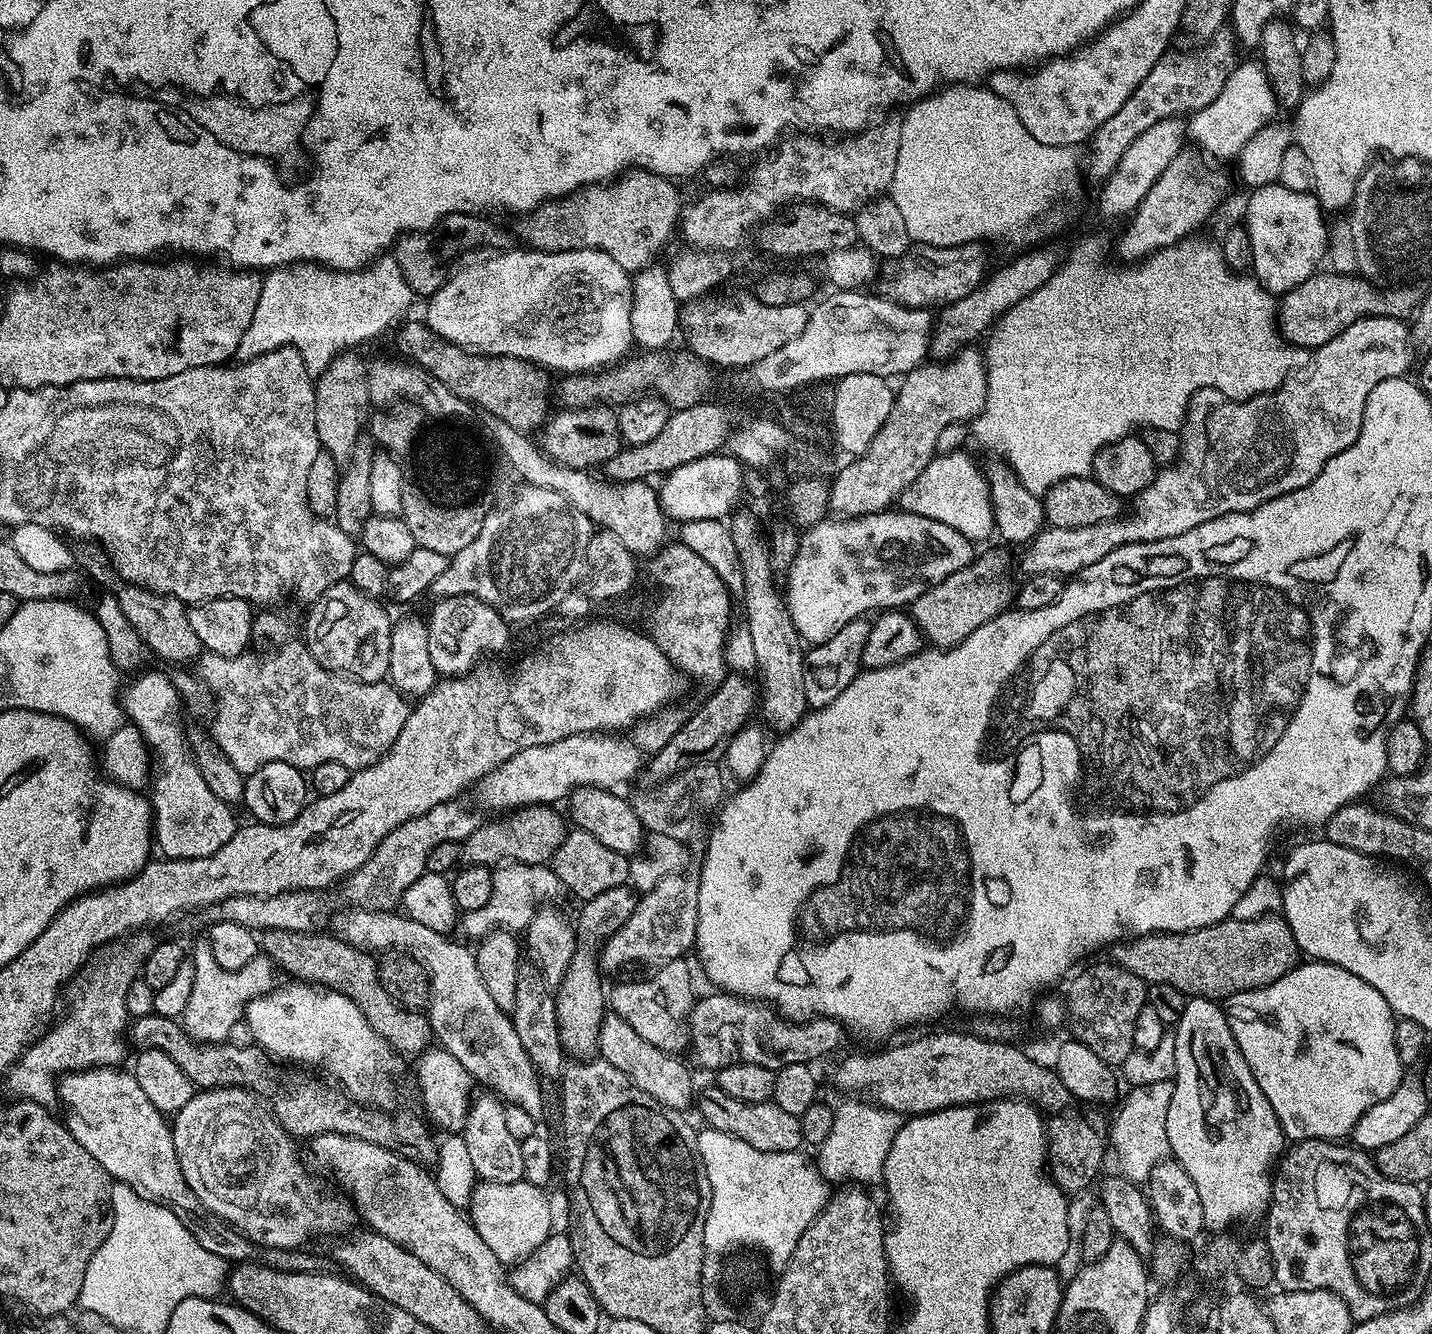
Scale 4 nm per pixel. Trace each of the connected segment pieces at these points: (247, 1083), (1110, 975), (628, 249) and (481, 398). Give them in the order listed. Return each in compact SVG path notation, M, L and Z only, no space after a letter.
M153 1014L135 1017L130 1024L130 1040L133 1045L135 1045L134 1043L137 1044L137 1049L153 1048L154 1050L162 1050L166 1054L170 1054L170 1058L174 1058L174 1062L178 1062L178 1066L182 1066L182 1074L186 1074L186 1078L190 1078L192 1085L200 1090L207 1090L209 1088L239 1088L243 1086L260 1094L263 1093L263 1088L268 1084L268 1063L270 1063L270 1060L263 1048L259 1046L239 1048L238 1045L232 1044L233 1042L216 1042L209 1046L207 1043L201 1042L185 1032L183 1027L170 1016Z
M1115 962L1108 964L1092 964L1084 968L1072 980L1066 996L1066 1024L1072 1027L1071 1035L1084 1043L1109 1066L1120 1066L1134 1051L1134 1022L1138 1022L1138 1014L1148 1002L1148 985L1142 978L1130 974Z
M630 168L603 184L588 184L568 196L547 200L517 219L516 232L529 249L537 252L593 248L610 254L622 270L635 274L659 257L660 247L681 223L682 204L680 208L680 196L672 184L667 176Z
M405 319L395 329L396 348L400 351L397 353L401 357L425 368L430 375L438 378L438 382L454 390L454 394L470 406L476 407L477 404L485 413L497 415L520 432L531 433L531 428L539 429L545 423L549 415L549 373L539 364L509 356L484 356L480 352L470 352L454 342L442 340L423 319L412 319Z

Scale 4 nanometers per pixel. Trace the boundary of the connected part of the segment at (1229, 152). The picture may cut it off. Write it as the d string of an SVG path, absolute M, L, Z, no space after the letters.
M1237 63L1232 73L1226 78L1218 98L1210 102L1202 110L1191 113L1186 124L1186 136L1189 141L1196 143L1204 152L1217 156L1220 160L1230 161L1240 155L1246 142L1262 130L1267 124L1273 123L1275 112L1278 112L1276 95L1264 72L1264 65Z

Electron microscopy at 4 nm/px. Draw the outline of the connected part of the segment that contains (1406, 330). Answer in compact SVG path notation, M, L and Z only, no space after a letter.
M1368 316L1364 320L1354 322L1342 334L1338 334L1330 342L1326 342L1321 348L1315 349L1311 353L1312 361L1305 368L1300 368L1297 372L1292 372L1283 377L1280 383L1275 385L1267 392L1261 392L1255 396L1249 396L1248 399L1238 401L1230 400L1222 395L1217 388L1200 388L1195 392L1188 402L1188 411L1184 414L1184 423L1180 425L1178 431L1180 434L1180 455L1172 461L1171 464L1165 464L1157 471L1156 476L1135 497L1136 509L1127 516L1121 514L1114 520L1103 520L1094 526L1082 526L1081 528L1053 528L1045 527L1043 530L1035 533L1031 537L1032 545L1024 552L1025 573L1035 574L1038 572L1051 572L1061 578L1072 578L1084 571L1094 562L1098 562L1103 556L1112 552L1115 548L1121 548L1126 544L1145 544L1162 538L1172 538L1198 526L1207 520L1213 520L1219 516L1225 516L1227 512L1251 512L1253 508L1264 504L1268 500L1273 500L1279 496L1285 496L1287 492L1293 492L1299 488L1304 488L1312 481L1318 473L1324 468L1324 463L1330 458L1334 458L1342 450L1346 450L1358 438L1362 430L1362 418L1364 417L1364 407L1366 398L1378 382L1385 378L1394 378L1395 376L1404 376L1407 368L1412 364L1413 349L1410 347L1410 328L1405 321L1395 320L1389 316Z

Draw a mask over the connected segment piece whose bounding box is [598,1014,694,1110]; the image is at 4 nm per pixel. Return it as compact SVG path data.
M608 1014L601 1021L598 1052L603 1059L609 1060L615 1068L626 1074L633 1083L665 1108L677 1110L676 1108L693 1107L692 1076L688 1073L687 1066L673 1053L663 1052L646 1042L646 1038L634 1034L631 1026L620 1016Z

